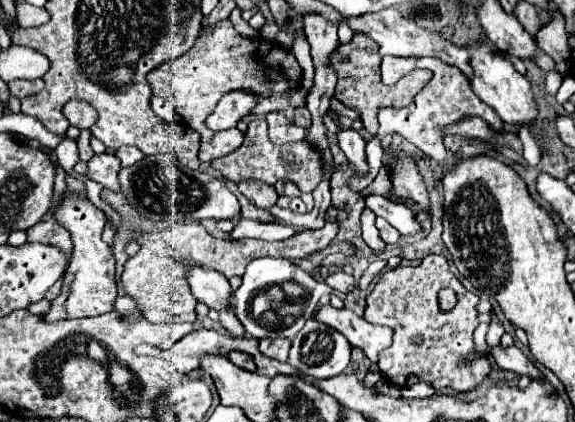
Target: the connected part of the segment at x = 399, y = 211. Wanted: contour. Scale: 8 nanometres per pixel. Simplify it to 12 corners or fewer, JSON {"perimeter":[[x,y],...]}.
{"perimeter":[[365,196],[367,208],[385,218],[401,234],[421,226],[415,214],[385,198]]}

